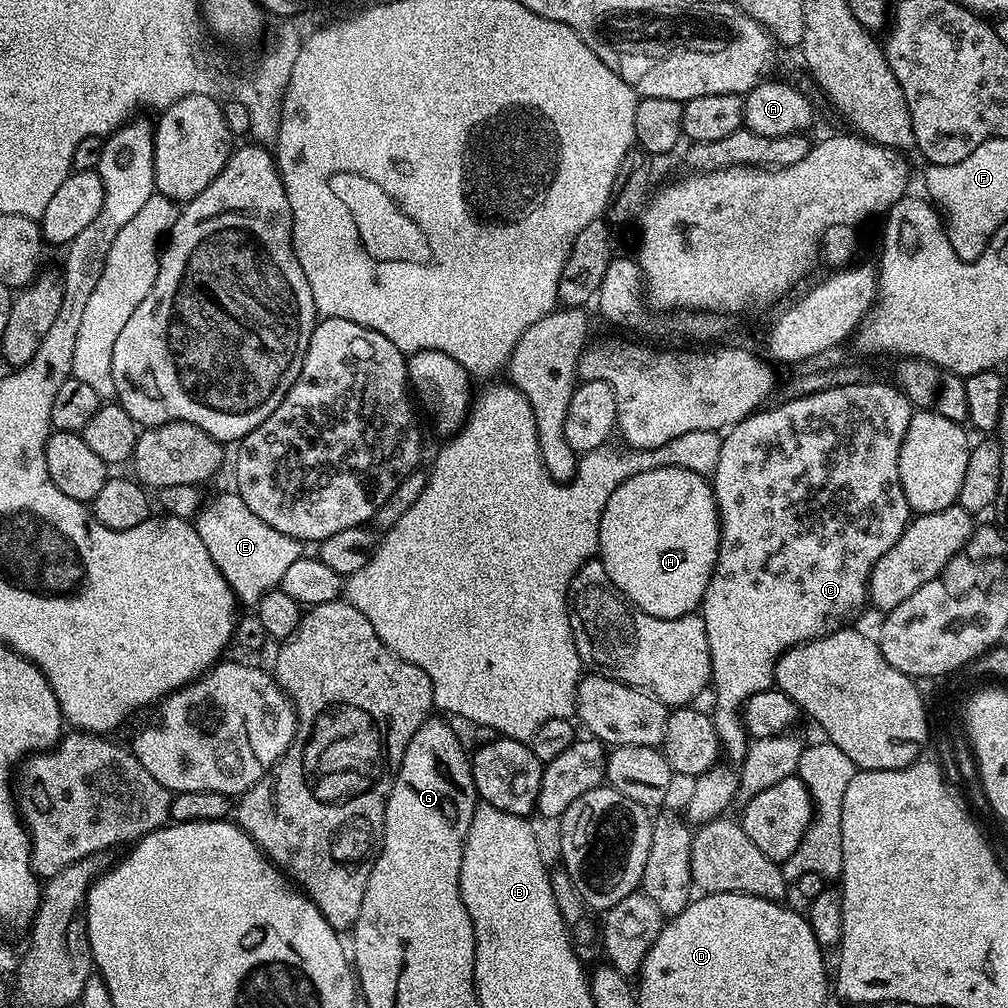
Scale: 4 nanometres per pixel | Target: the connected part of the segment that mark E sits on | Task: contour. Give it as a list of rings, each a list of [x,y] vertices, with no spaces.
[[[235,492],[220,494],[205,506],[203,503],[194,523],[211,560],[218,566],[233,595],[248,606],[255,605],[261,595],[275,589],[285,576],[287,567],[300,560],[306,550],[301,541],[262,522]]]

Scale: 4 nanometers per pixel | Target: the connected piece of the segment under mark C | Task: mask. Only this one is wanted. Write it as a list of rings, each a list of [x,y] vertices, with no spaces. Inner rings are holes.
[[[873,382],[838,386],[836,389],[822,390],[808,397],[798,398],[796,401],[768,406],[733,424],[722,439],[722,454],[718,454],[718,466],[710,477],[712,493],[716,496],[716,507],[720,514],[720,549],[716,559],[716,570],[712,573],[712,581],[708,583],[708,589],[704,595],[702,615],[710,642],[711,683],[714,688],[716,684],[716,709],[711,709],[710,715],[714,722],[714,730],[720,739],[720,747],[733,762],[743,760],[750,743],[750,737],[744,730],[742,715],[744,703],[754,694],[765,692],[767,688],[773,687],[776,661],[780,659],[783,652],[795,648],[797,644],[805,644],[808,640],[817,640],[819,636],[839,632],[863,610],[864,604],[866,608],[866,601],[870,596],[868,579],[872,576],[873,566],[908,529],[910,509],[906,502],[906,494],[900,485],[898,454],[902,450],[902,438],[906,438],[914,405],[901,389],[891,383],[888,384]]]

